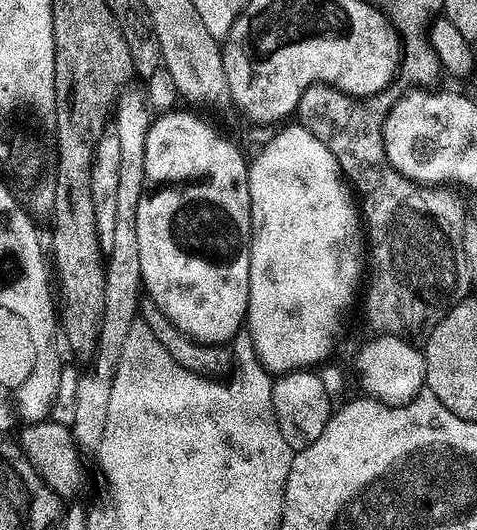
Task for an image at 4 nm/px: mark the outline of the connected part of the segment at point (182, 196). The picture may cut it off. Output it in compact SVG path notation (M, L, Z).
M170 108L151 121L148 128L148 140L144 144L144 176L146 177L146 189L142 191L140 196L140 204L136 208L136 237L138 237L140 243L140 272L142 273L142 285L145 293L150 294L150 298L155 302L154 306L160 311L161 314L166 316L168 320L172 322L180 330L180 332L186 334L188 337L194 339L200 343L217 343L226 344L231 340L229 338L237 339L240 331L243 329L246 321L246 309L248 308L248 300L250 299L250 239L252 237L252 219L250 216L250 168L248 165L248 158L242 155L242 150L233 142L230 138L225 138L212 123L206 118L201 118L198 114L193 114L190 110L178 110L179 108Z

